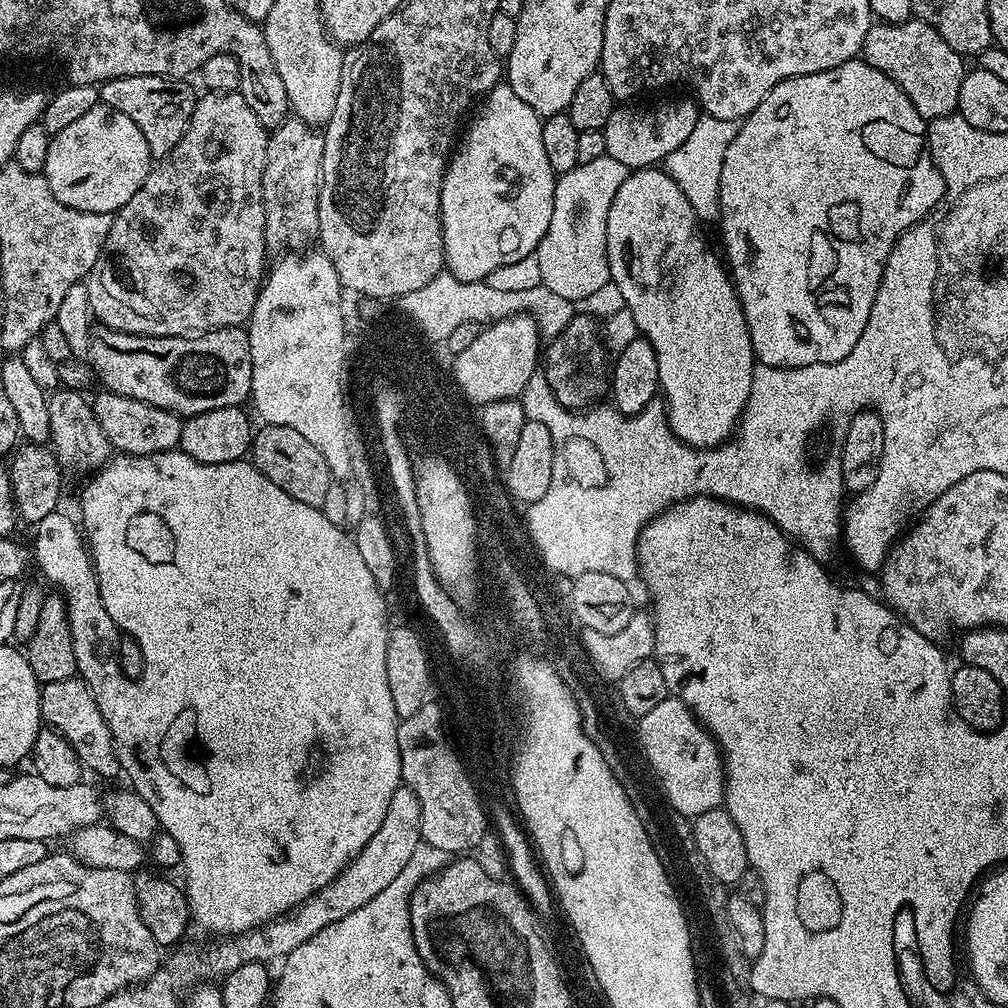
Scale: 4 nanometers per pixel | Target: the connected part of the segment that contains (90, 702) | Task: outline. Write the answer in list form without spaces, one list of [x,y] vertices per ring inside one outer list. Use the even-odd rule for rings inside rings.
[[[79,678],[50,682],[40,690],[40,719],[47,727],[52,728],[70,746],[74,746],[74,754],[78,754],[81,765],[88,768],[96,776],[121,775],[120,759],[116,753],[116,743],[108,725],[108,716],[103,712],[101,701],[90,694],[84,681]]]

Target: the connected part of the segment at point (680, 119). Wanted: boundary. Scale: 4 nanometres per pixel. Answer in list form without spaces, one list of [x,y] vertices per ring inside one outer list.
[[[687,99],[676,100],[673,104],[660,104],[657,108],[613,107],[610,122],[603,129],[608,143],[607,155],[618,158],[618,162],[622,162],[622,166],[629,170],[651,168],[667,161],[668,155],[678,150],[686,138],[690,138],[690,133],[702,115],[695,99]]]

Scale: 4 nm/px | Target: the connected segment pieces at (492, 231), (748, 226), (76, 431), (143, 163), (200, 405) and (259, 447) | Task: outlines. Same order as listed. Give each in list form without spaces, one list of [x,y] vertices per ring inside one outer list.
[[[507,82],[495,84],[488,95],[483,97],[479,105],[480,116],[472,120],[468,133],[459,137],[454,151],[449,159],[448,168],[444,171],[442,182],[442,194],[440,195],[440,221],[442,222],[442,234],[444,235],[444,262],[447,271],[457,276],[462,282],[485,281],[492,271],[499,267],[510,266],[527,256],[535,253],[538,242],[542,242],[542,234],[546,234],[546,226],[550,226],[550,214],[554,214],[554,186],[556,185],[557,173],[553,172],[550,161],[546,159],[546,150],[542,146],[542,118],[514,90]]]
[[[857,58],[834,70],[778,82],[778,86],[774,86],[774,90],[770,90],[770,94],[766,94],[766,98],[758,102],[756,109],[744,117],[734,142],[730,142],[730,150],[726,150],[720,183],[718,227],[724,235],[723,255],[726,257],[730,279],[736,285],[736,297],[744,311],[746,326],[750,330],[753,357],[771,368],[801,368],[811,364],[842,362],[842,358],[846,358],[846,354],[854,350],[858,338],[862,338],[862,330],[866,330],[866,322],[870,318],[870,310],[882,282],[884,267],[896,239],[907,228],[913,228],[918,221],[929,215],[945,196],[944,178],[936,169],[928,149],[928,125],[922,114],[918,114],[914,102],[910,102],[910,98],[902,94],[900,87],[886,78],[886,74],[882,74],[882,70],[874,70],[874,66],[870,66],[863,58]]]
[[[61,386],[48,396],[48,432],[50,448],[59,460],[61,469],[92,474],[112,459],[114,449],[106,434],[102,432],[102,426],[98,426],[98,418],[94,414],[89,397],[84,395],[83,391]]]
[[[98,103],[52,138],[42,174],[47,178],[50,190],[54,190],[54,198],[58,198],[58,202],[83,212],[115,214],[122,206],[126,206],[126,202],[130,202],[130,198],[134,198],[134,194],[138,194],[142,182],[146,182],[153,167],[154,161],[146,146],[146,138],[142,138],[142,130],[138,130],[138,126],[134,126],[126,114]]]
[[[100,326],[93,331],[86,360],[95,379],[101,380],[107,391],[138,398],[138,402],[170,410],[181,418],[197,416],[206,410],[234,408],[243,405],[252,395],[250,338],[243,327],[215,328],[212,332],[190,336],[141,336],[138,332],[115,332],[113,328]]]
[[[264,424],[263,427],[253,435],[250,449],[251,463],[278,490],[286,490],[290,498],[298,498],[298,502],[306,502],[306,506],[319,508],[326,498],[326,490],[334,483],[332,471],[326,466],[326,458],[316,447],[311,444],[303,434],[298,434],[298,430],[290,430],[290,426],[274,426]]]

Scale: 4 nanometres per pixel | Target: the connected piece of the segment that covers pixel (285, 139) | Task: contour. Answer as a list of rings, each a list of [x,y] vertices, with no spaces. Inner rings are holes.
[[[289,118],[284,120],[268,137],[266,166],[262,174],[262,194],[266,210],[264,242],[269,253],[284,254],[289,250],[304,250],[308,243],[320,235],[318,206],[320,205],[320,179],[324,165],[324,137],[313,125],[304,120]]]

